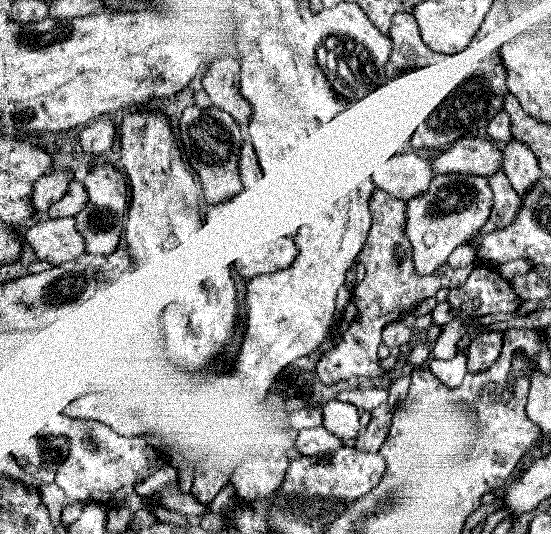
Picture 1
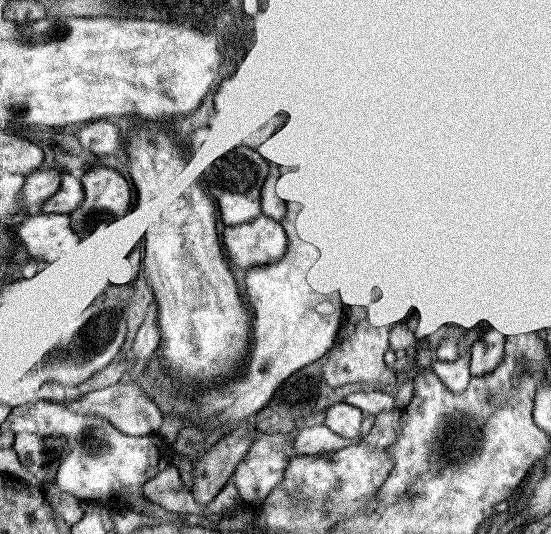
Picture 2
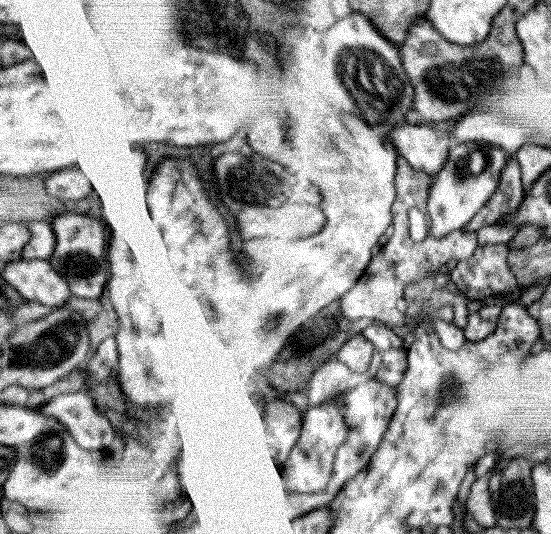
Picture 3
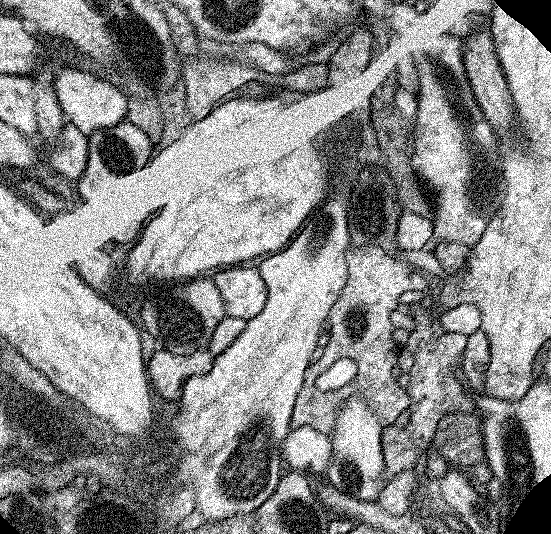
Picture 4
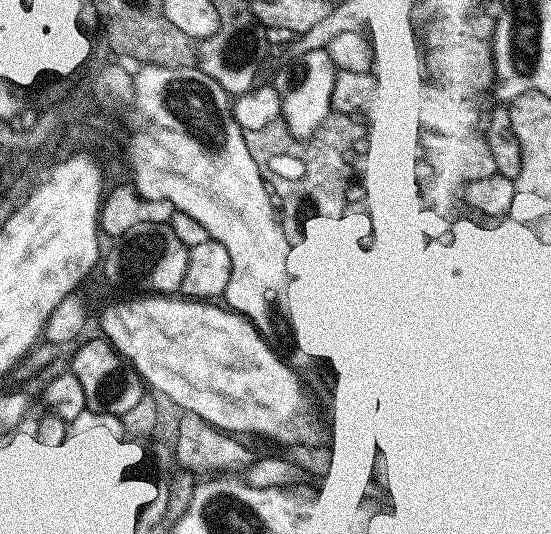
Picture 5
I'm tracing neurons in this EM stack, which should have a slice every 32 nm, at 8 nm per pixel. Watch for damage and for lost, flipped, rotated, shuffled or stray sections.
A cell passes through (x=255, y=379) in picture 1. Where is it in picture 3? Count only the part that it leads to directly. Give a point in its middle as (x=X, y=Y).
(x=349, y=159)

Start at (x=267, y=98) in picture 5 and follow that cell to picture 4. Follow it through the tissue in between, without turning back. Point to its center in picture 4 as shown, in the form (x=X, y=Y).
(x=307, y=449)

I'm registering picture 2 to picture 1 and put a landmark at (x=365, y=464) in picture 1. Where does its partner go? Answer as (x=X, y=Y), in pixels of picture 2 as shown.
(x=368, y=464)

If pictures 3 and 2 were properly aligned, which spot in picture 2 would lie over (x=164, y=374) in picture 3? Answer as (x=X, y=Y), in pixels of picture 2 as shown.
(x=216, y=352)

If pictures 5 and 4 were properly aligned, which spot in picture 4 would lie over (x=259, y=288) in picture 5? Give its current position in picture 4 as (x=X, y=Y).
(x=298, y=271)

